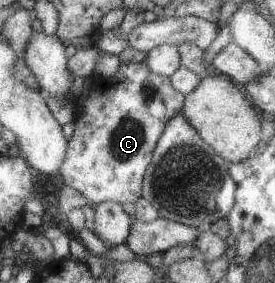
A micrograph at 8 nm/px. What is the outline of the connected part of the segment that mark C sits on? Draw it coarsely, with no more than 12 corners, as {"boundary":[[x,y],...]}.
{"boundary":[[146,61],[93,74],[64,184],[136,203],[185,95]]}

